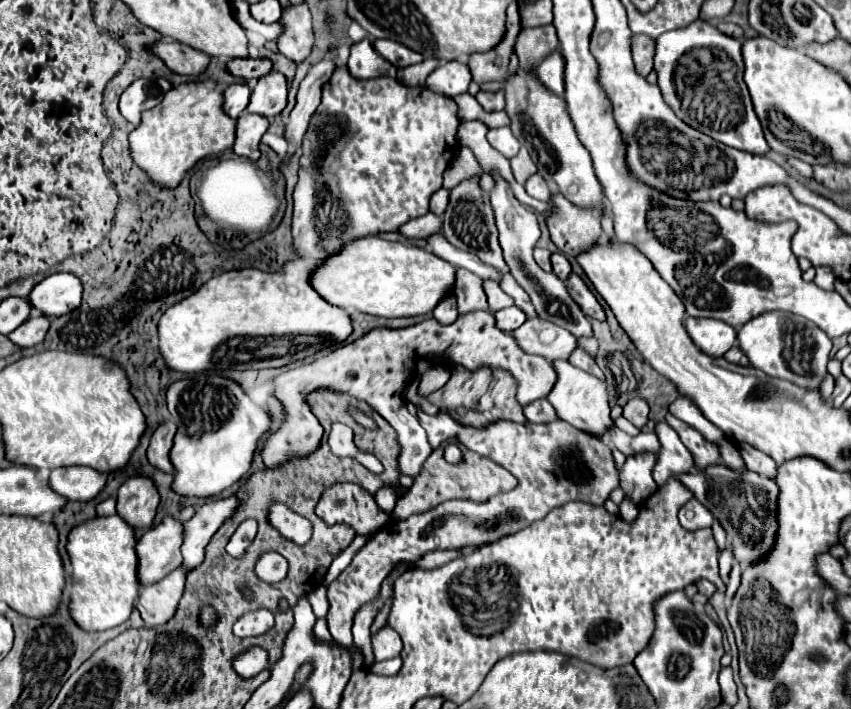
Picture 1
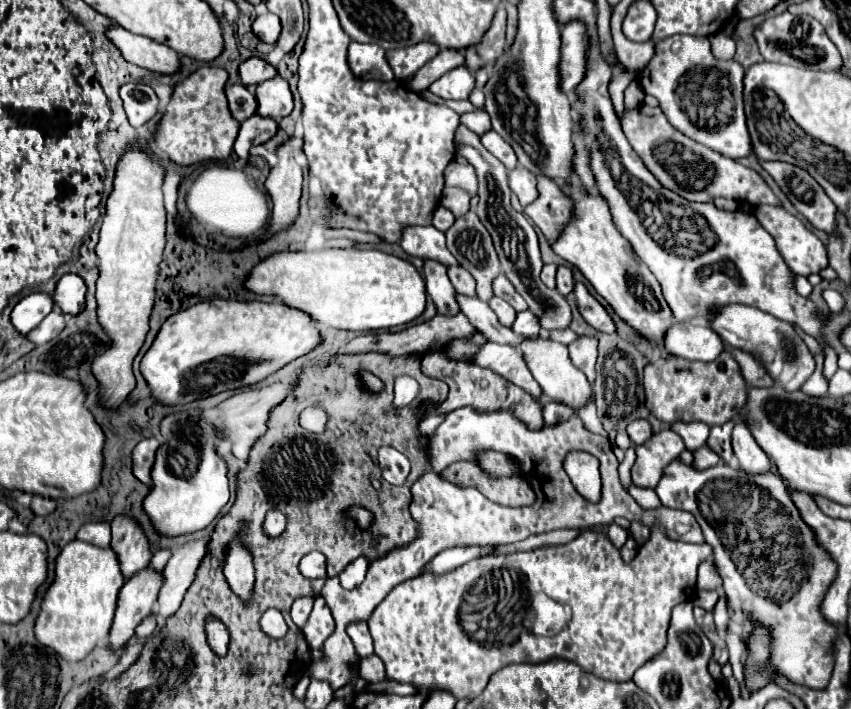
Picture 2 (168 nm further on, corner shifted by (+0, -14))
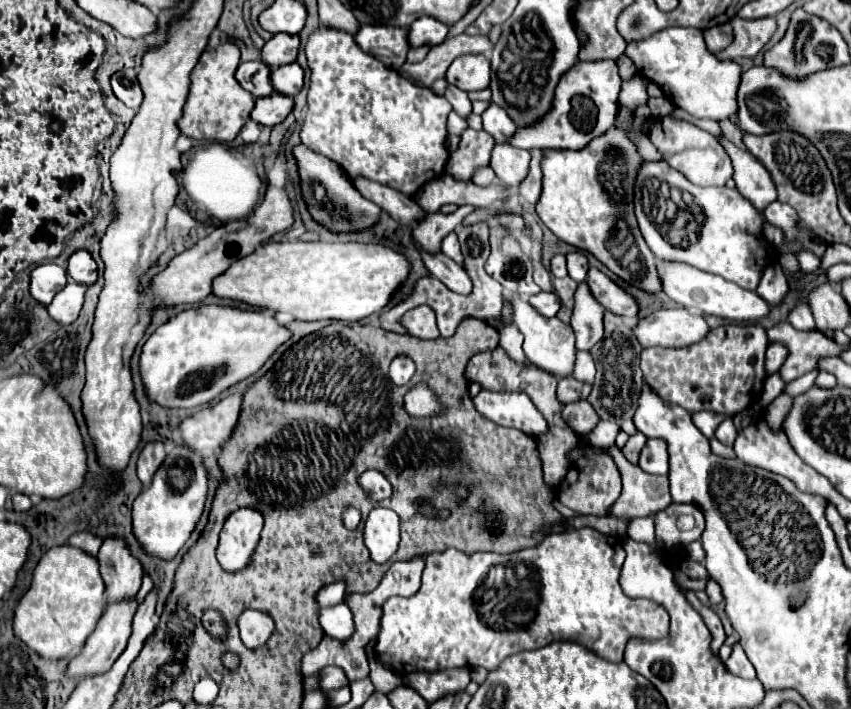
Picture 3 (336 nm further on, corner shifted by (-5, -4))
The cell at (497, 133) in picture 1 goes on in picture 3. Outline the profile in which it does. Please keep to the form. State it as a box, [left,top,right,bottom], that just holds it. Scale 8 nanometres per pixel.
[483,104,517,144]

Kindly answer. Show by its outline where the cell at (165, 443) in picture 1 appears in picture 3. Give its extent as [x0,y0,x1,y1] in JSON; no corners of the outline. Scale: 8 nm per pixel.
[137,442,165,488]

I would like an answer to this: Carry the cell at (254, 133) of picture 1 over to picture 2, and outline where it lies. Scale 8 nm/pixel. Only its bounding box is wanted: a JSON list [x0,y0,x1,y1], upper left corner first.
[234,114,278,160]

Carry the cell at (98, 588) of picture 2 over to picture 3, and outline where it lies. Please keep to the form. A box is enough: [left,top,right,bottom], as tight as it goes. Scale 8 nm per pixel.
[13,544,105,658]

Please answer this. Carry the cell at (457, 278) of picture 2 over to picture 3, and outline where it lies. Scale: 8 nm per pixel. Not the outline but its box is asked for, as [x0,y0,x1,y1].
[441,232,465,266]

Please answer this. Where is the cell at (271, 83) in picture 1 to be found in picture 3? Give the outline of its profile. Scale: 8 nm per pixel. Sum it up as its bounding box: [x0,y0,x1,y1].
[269,62,303,98]

